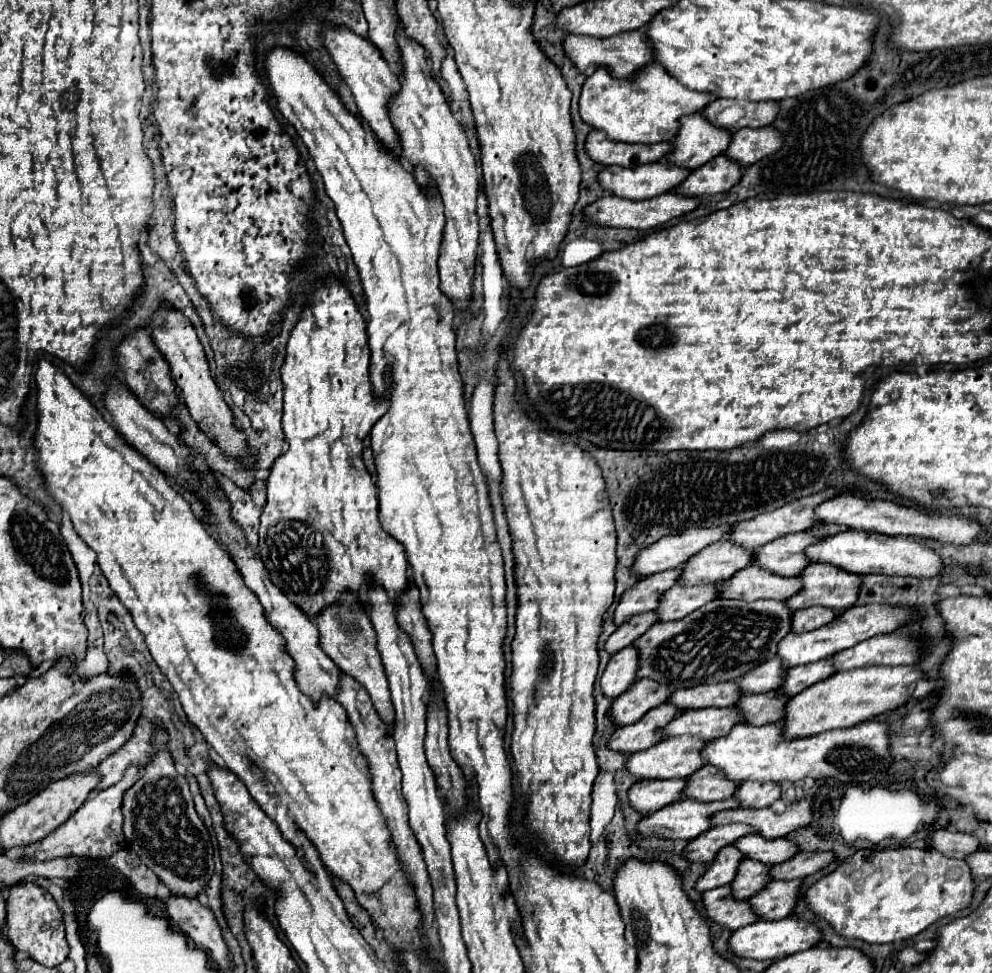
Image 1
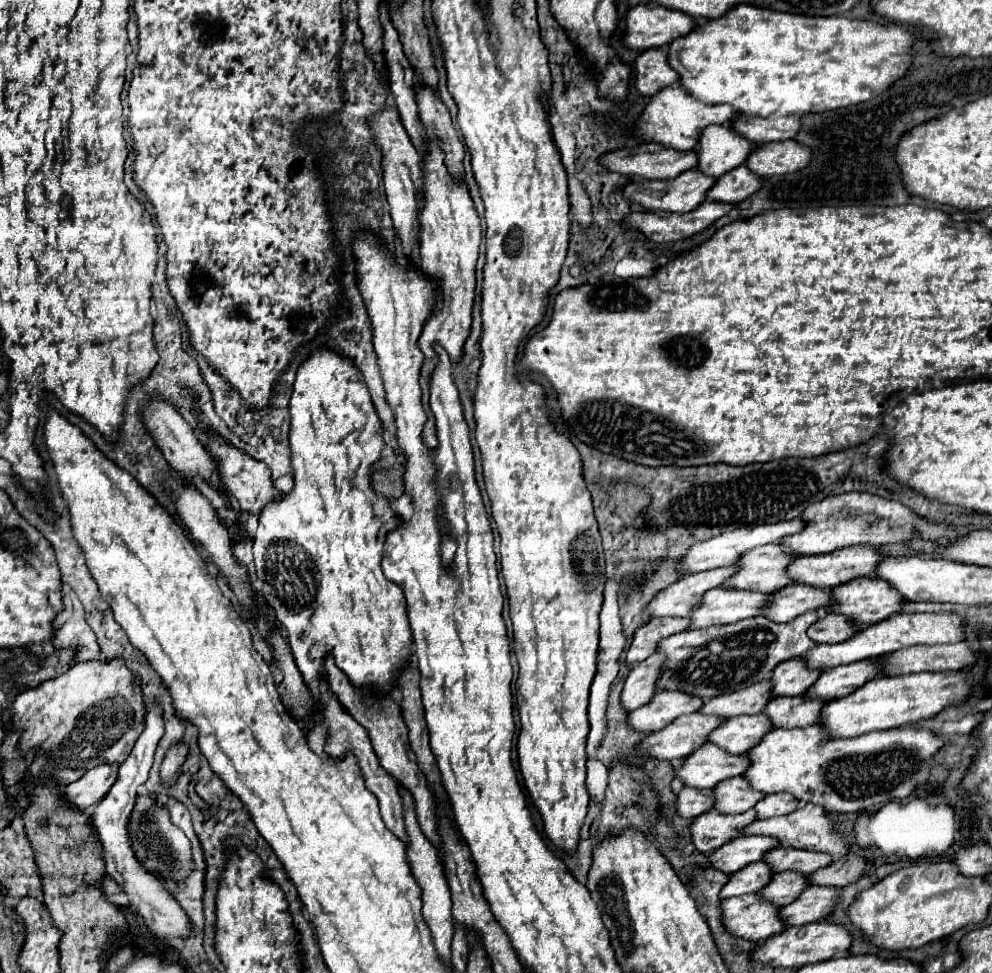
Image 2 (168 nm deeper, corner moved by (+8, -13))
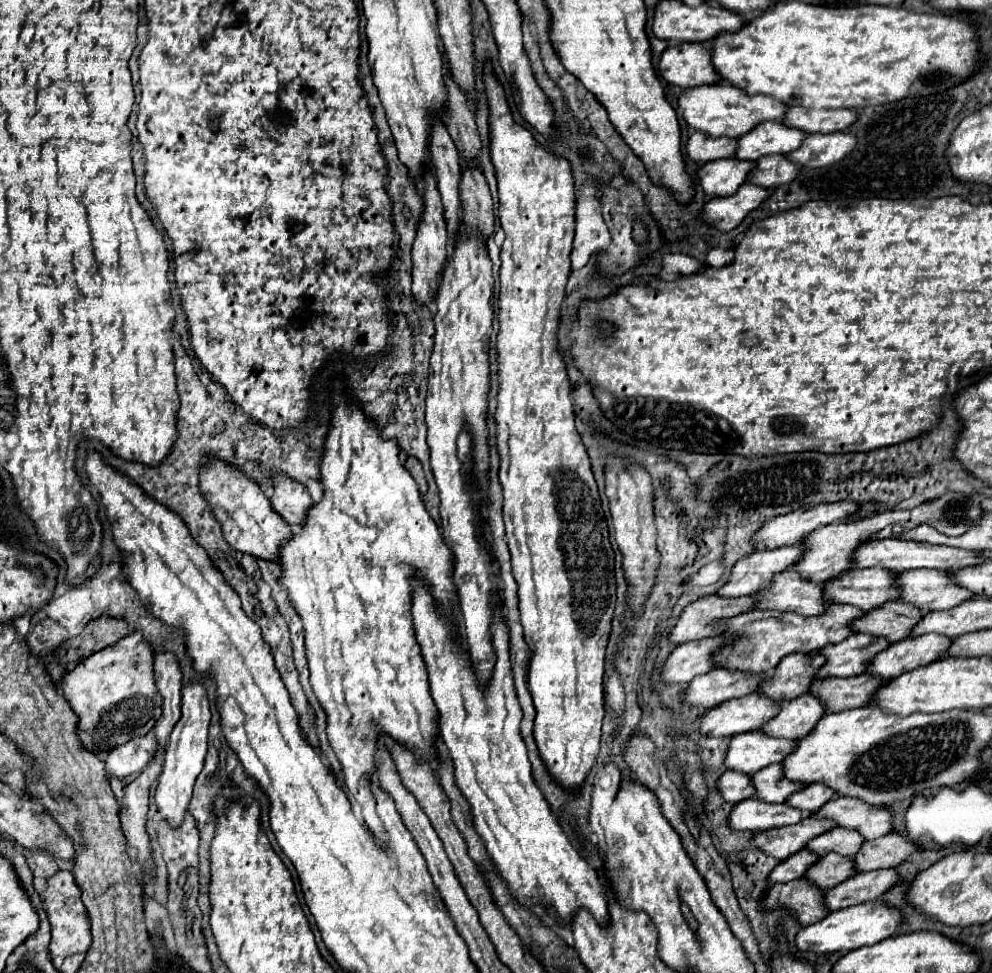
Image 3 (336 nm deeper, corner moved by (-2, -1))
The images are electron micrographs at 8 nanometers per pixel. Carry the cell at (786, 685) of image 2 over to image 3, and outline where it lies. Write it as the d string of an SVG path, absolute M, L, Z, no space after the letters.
M852 633L846 641L838 645L828 645L826 649L818 651L826 655L826 665L820 669L820 677L852 677L866 673L868 659L878 655L888 647L888 639L880 639L876 635L860 635Z

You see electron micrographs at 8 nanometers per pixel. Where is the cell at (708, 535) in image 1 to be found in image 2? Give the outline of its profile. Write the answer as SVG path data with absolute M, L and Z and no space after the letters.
M792 519L792 521L782 521L782 523L774 523L774 525L762 525L762 527L754 527L754 529L742 529L742 531L728 531L722 533L718 537L710 537L706 541L698 541L694 543L686 555L676 563L676 571L686 575L686 573L700 573L700 571L708 571L708 569L716 569L716 567L728 567L734 565L740 555L748 549L754 549L758 545L766 545L766 543L776 543L780 537L796 533L804 527L802 519Z

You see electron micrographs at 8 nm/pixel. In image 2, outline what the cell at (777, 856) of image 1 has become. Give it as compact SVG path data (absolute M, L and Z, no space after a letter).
M776 847L770 853L764 855L764 859L774 873L782 871L796 871L810 875L812 871L826 867L832 863L832 857L828 853L814 853L814 851L802 851L792 847Z

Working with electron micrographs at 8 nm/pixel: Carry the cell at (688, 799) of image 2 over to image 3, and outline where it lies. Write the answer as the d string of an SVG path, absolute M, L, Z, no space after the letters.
M726 771L718 779L718 789L728 803L740 803L744 799L754 797L754 787L752 787L750 775L744 775L740 771Z

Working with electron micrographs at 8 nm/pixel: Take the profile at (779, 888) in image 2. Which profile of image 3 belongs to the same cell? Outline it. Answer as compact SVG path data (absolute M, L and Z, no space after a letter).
M828 853L826 857L822 857L806 873L806 877L820 889L824 887L824 891L836 887L836 883L842 883L844 879L850 879L852 875L856 875L854 859L836 853Z

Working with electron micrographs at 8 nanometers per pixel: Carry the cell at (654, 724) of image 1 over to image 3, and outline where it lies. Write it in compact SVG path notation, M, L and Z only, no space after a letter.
M752 693L748 697L730 699L710 709L700 723L700 731L706 737L732 737L760 729L760 723L768 723L776 715L776 701L764 693Z

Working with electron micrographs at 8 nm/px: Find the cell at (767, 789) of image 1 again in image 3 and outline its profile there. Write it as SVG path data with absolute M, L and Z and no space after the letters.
M812 783L806 789L794 793L788 799L788 805L806 813L814 813L814 811L820 811L822 803L828 803L834 797L836 797L836 791L832 791L832 787L824 787L824 783Z

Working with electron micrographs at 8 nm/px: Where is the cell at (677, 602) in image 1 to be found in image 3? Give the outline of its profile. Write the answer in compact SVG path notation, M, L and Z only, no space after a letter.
M784 571L776 575L770 589L760 591L756 597L760 603L758 609L776 609L776 611L794 611L806 617L824 615L830 601L822 595L824 585L806 581L796 571Z

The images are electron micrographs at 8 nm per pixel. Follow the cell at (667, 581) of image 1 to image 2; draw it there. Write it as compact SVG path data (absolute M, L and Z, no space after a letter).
M720 567L696 575L682 575L676 583L662 589L646 607L650 617L686 617L688 611L700 601L704 591L720 587L730 575L734 567Z

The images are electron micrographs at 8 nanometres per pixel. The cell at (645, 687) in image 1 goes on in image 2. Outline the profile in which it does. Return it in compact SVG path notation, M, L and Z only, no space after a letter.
M658 691L646 707L638 707L628 713L628 725L638 733L648 735L666 727L666 723L674 721L678 715L698 711L698 707L702 707L700 697L682 695L678 691Z

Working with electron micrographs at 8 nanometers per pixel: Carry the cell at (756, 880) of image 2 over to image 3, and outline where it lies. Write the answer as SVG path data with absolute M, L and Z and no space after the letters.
M808 849L788 857L786 861L782 861L772 873L770 873L770 883L788 883L788 881L794 881L794 879L800 879L806 875L808 867L812 863L816 863L820 857Z

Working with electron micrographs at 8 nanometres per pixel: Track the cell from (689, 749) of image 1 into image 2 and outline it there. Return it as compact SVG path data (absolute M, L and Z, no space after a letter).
M704 743L684 759L684 765L674 767L674 779L684 787L712 789L724 779L742 775L746 763L746 755L730 755L712 743Z

